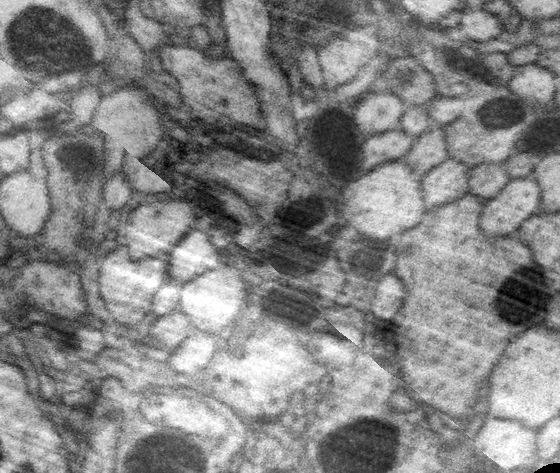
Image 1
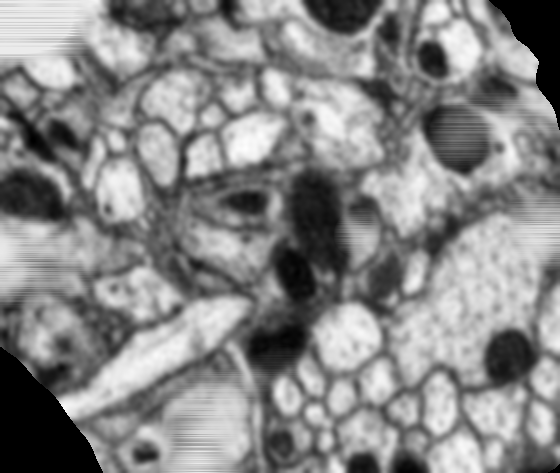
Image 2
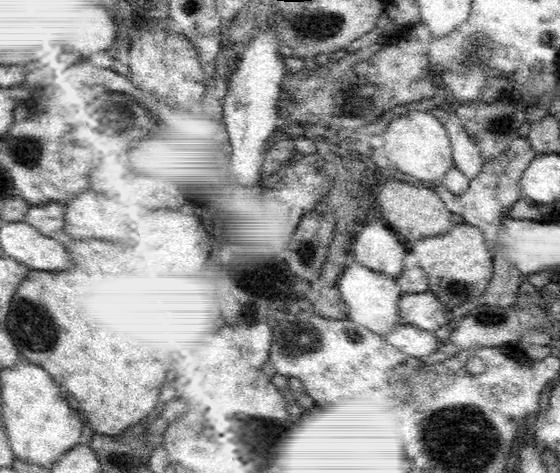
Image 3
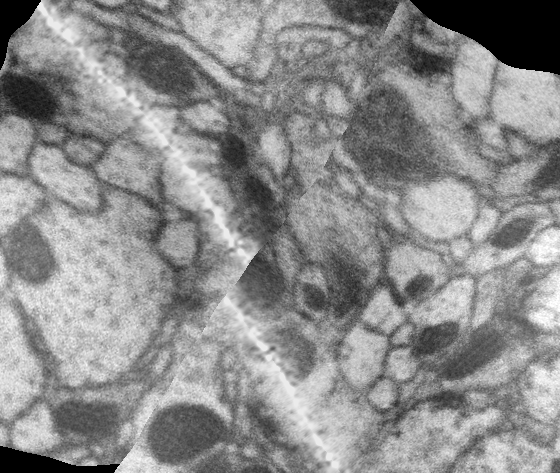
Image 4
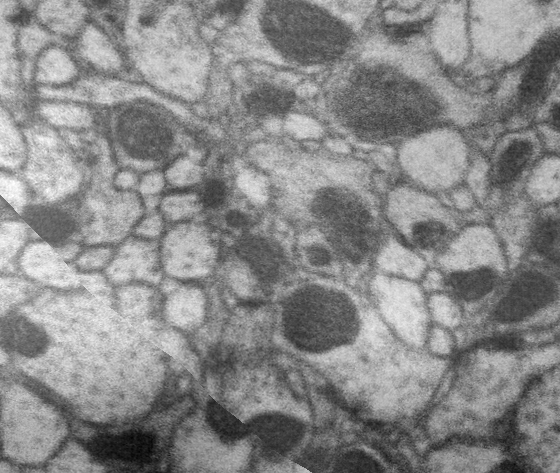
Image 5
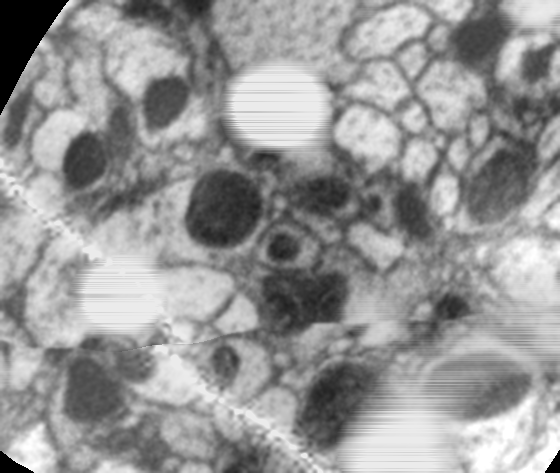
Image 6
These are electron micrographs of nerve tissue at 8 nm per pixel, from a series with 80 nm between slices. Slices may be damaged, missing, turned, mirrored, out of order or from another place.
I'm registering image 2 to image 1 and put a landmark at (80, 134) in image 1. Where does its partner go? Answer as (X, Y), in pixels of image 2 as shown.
(65, 151)

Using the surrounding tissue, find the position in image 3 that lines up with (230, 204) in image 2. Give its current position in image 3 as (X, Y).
(322, 229)

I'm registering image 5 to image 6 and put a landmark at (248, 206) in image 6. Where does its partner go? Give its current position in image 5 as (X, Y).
(305, 294)

